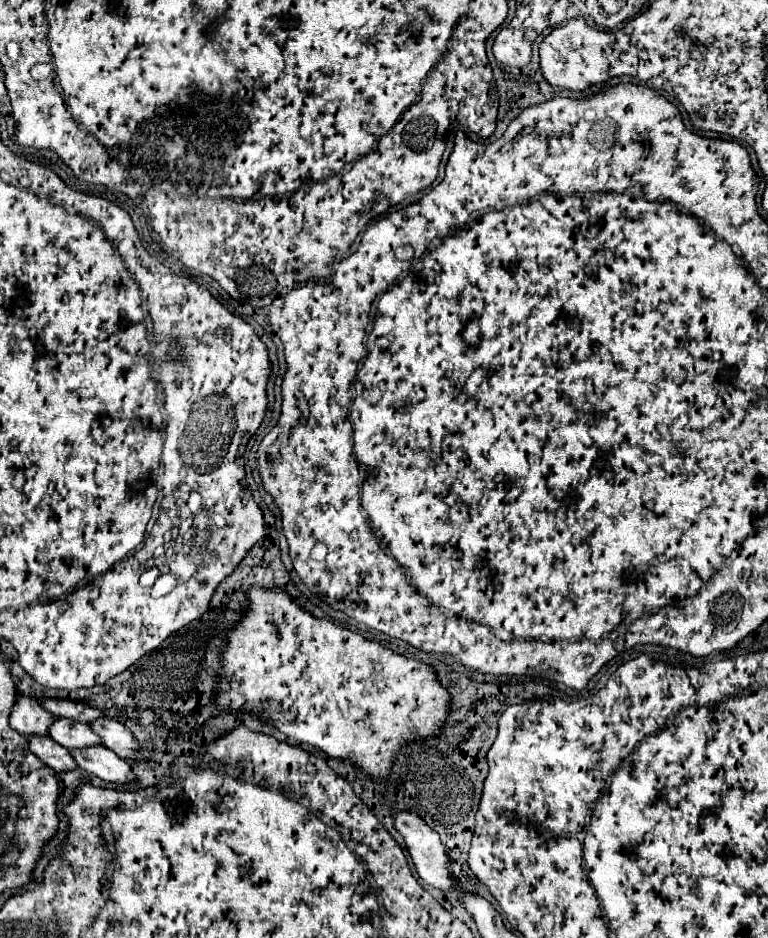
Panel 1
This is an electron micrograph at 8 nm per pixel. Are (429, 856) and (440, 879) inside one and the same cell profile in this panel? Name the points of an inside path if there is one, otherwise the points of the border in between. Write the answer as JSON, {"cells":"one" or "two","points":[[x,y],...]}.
{"cells":"one","points":[[434,868]]}

